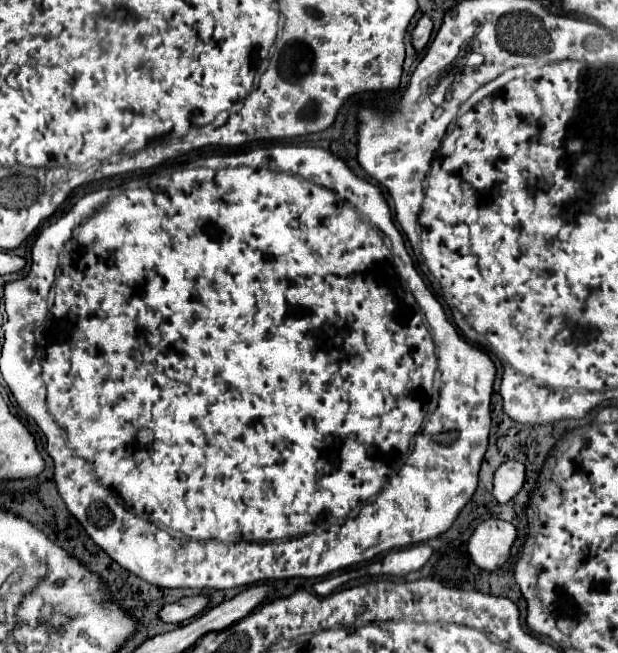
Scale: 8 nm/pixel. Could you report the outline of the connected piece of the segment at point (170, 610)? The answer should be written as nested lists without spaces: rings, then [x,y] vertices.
[[[199,594],[199,596],[189,596],[189,598],[181,598],[173,604],[167,604],[159,616],[163,622],[173,622],[173,624],[179,624],[183,620],[191,620],[195,618],[201,610],[205,610],[209,604],[209,598],[205,594]]]

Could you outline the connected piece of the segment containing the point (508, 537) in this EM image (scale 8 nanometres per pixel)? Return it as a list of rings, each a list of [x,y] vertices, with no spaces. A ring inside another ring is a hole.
[[[489,518],[489,520],[483,520],[471,534],[467,552],[475,566],[479,566],[481,570],[493,572],[509,558],[509,548],[513,540],[515,540],[513,524],[505,520]]]

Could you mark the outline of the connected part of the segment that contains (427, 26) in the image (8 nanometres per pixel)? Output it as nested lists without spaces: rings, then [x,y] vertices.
[[[421,18],[417,22],[417,26],[413,28],[413,34],[411,34],[411,44],[415,46],[415,50],[423,50],[431,38],[431,32],[433,32],[433,22],[431,18]]]

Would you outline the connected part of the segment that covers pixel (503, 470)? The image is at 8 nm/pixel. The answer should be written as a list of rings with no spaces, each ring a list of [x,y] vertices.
[[[515,460],[503,462],[493,476],[493,496],[497,498],[497,502],[501,504],[509,502],[523,486],[523,480],[525,480],[525,466],[521,462]]]

